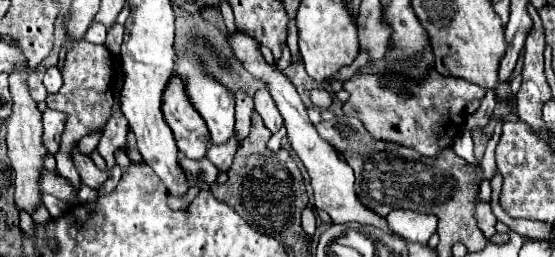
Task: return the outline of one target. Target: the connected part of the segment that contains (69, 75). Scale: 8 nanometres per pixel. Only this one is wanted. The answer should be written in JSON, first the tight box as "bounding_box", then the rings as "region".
{"bounding_box":[46,40,116,176],"region":[[[80,40],[80,44],[74,44],[64,60],[64,86],[56,94],[48,94],[46,104],[48,108],[60,110],[68,114],[68,122],[62,134],[62,144],[56,154],[58,172],[66,176],[66,164],[72,160],[70,154],[78,140],[90,132],[104,130],[108,118],[112,116],[112,104],[114,104],[114,84],[116,84],[116,70],[114,70],[114,58],[106,46],[90,44]]]}

